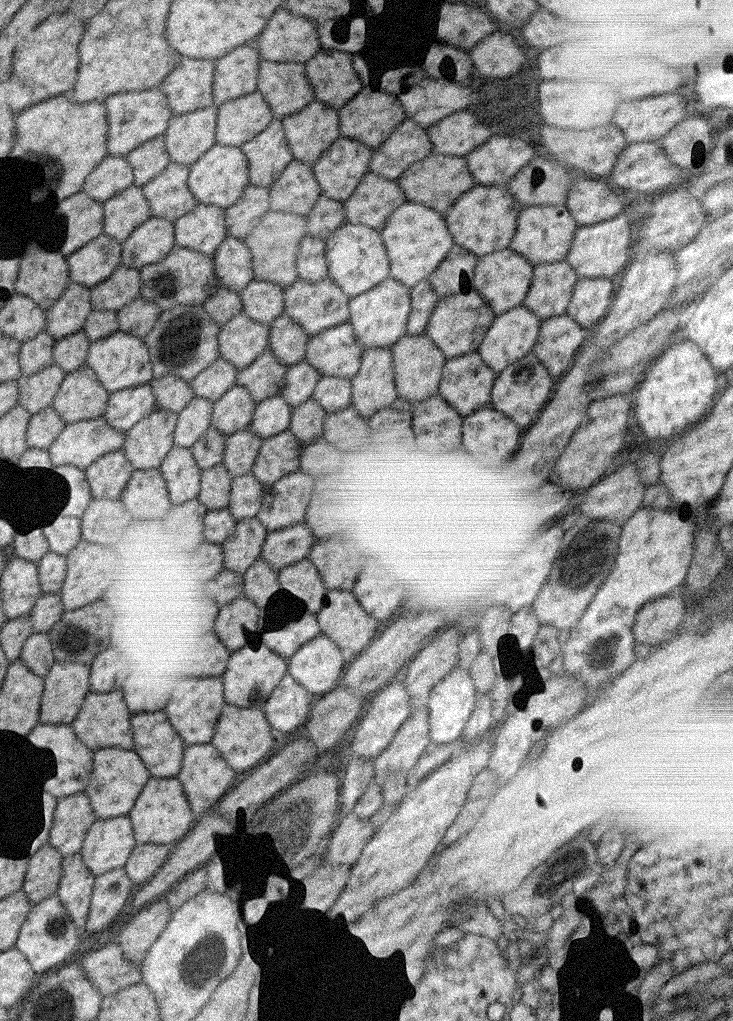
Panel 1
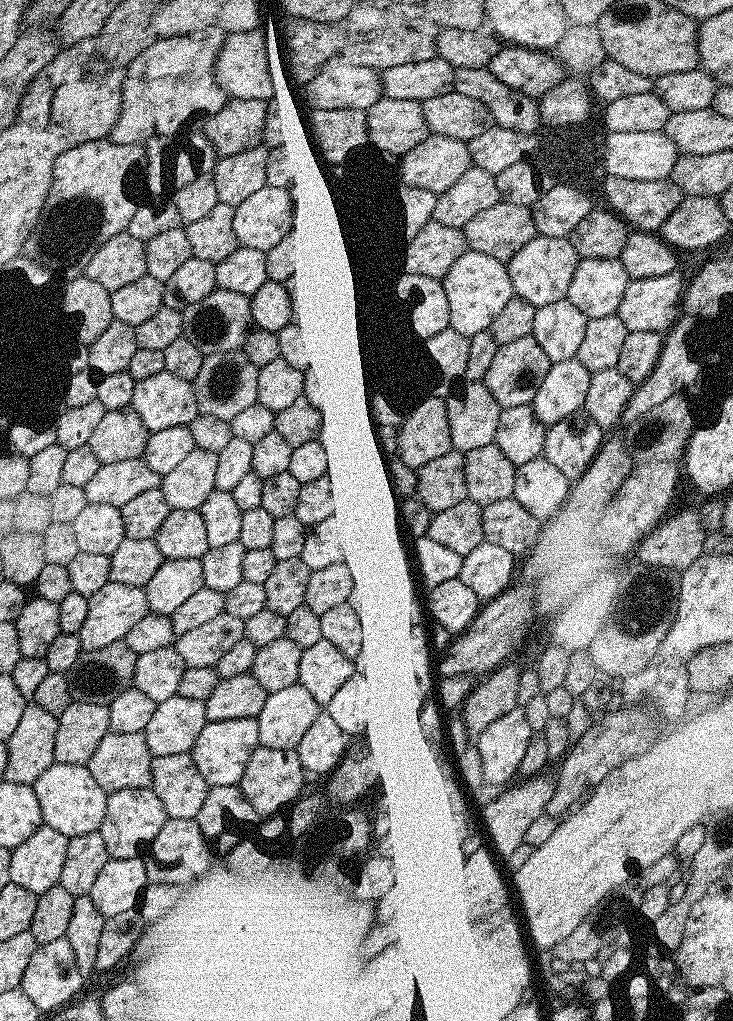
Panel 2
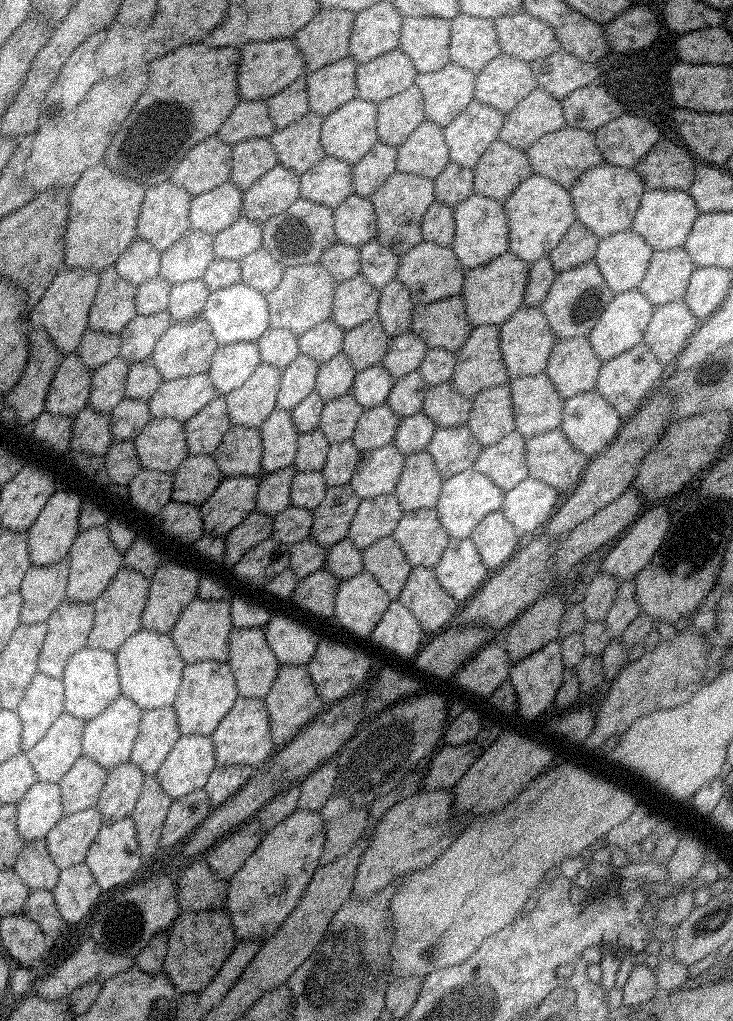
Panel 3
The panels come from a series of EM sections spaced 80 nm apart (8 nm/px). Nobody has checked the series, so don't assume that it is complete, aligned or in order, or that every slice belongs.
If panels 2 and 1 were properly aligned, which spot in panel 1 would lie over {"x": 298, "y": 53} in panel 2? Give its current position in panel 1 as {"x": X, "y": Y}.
{"x": 241, "y": 6}

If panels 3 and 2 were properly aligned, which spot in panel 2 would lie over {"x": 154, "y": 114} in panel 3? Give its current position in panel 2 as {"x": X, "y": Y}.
{"x": 57, "y": 216}

